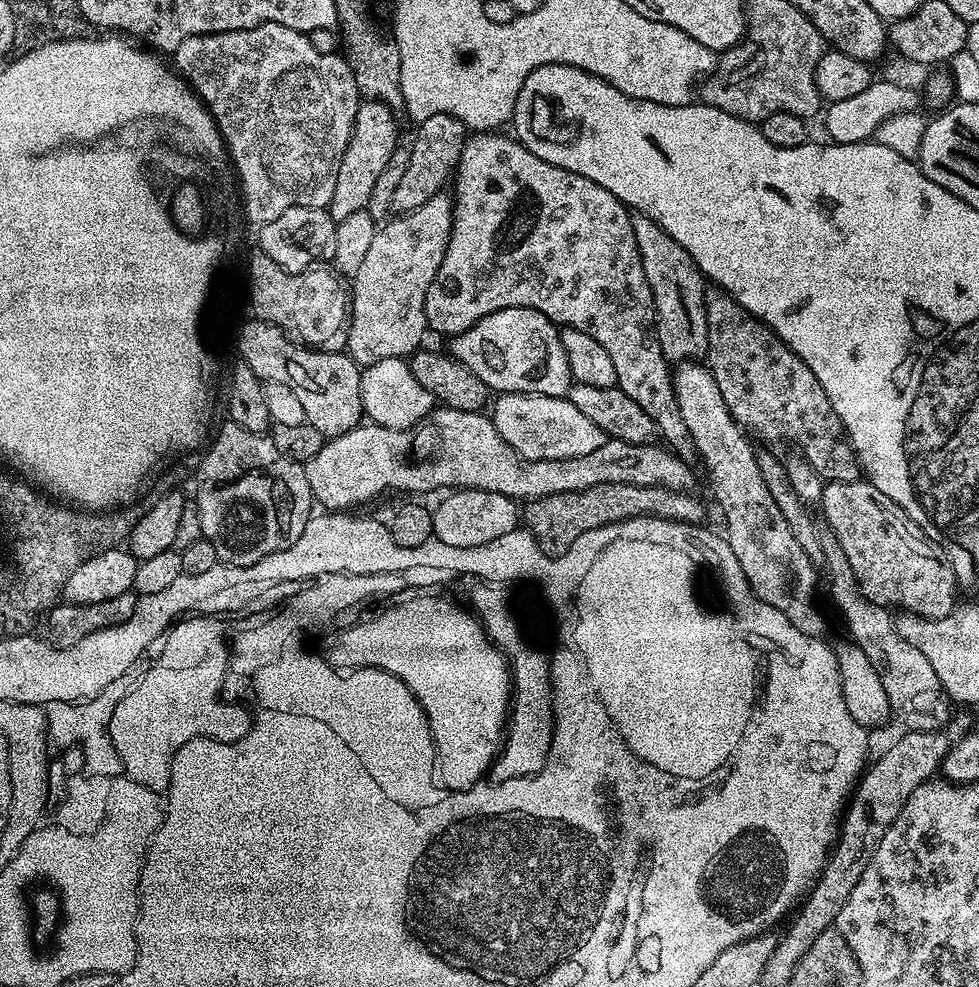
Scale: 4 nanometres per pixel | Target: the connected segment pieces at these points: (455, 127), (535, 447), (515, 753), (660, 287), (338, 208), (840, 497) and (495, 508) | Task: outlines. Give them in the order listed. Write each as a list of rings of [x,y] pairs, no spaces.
[[[434,114],[434,118],[426,118],[415,125],[416,137],[410,141],[410,163],[406,166],[406,174],[401,179],[397,189],[394,190],[394,202],[392,212],[403,214],[410,210],[418,210],[422,202],[430,202],[445,187],[444,183],[449,183],[450,177],[455,173],[456,164],[460,161],[460,155],[464,149],[466,139],[466,129],[462,121],[454,118],[450,114]]]
[[[505,392],[495,397],[490,415],[498,434],[527,460],[580,458],[598,450],[606,439],[604,432],[562,396],[531,396],[529,392]]]
[[[468,582],[464,592],[468,604],[474,600],[476,604],[480,604],[478,611],[484,612],[484,620],[492,624],[492,632],[500,636],[500,644],[508,644],[508,648],[512,648],[510,656],[516,656],[516,666],[510,670],[514,687],[510,693],[510,719],[507,721],[504,737],[508,750],[492,761],[491,779],[497,781],[536,776],[542,766],[546,766],[554,727],[552,665],[549,657],[532,648],[534,644],[531,639],[520,640],[520,632],[516,632],[516,624],[512,624],[512,616],[508,616],[508,608],[504,608],[504,596],[500,596],[500,592],[492,592],[492,588],[480,588],[476,582]]]
[[[633,215],[632,225],[638,254],[642,254],[642,268],[646,270],[646,282],[650,282],[650,294],[656,307],[656,337],[660,339],[665,358],[670,362],[696,362],[707,357],[706,281],[699,266],[649,216]]]
[[[365,99],[361,103],[354,118],[352,137],[336,166],[338,178],[334,182],[334,198],[330,198],[326,209],[333,220],[350,218],[350,214],[358,214],[367,209],[374,182],[378,182],[382,170],[386,170],[386,162],[390,162],[390,154],[394,154],[398,147],[396,116],[397,113],[381,100]]]
[[[864,478],[854,482],[825,483],[819,507],[824,508],[824,520],[841,542],[842,549],[845,550],[846,557],[849,558],[854,574],[861,584],[861,592],[868,600],[875,604],[883,604],[892,610],[912,612],[915,616],[925,616],[931,620],[942,618],[957,607],[958,581],[952,564],[948,561],[947,552],[943,552],[924,533],[924,529],[916,527],[906,510],[902,510],[898,502],[886,498],[886,494],[878,490],[878,486],[869,484]]]
[[[476,488],[452,490],[440,505],[432,508],[432,535],[435,539],[446,542],[446,546],[469,548],[482,546],[502,538],[502,534],[517,531],[522,524],[522,512],[517,501],[506,494],[480,492]]]

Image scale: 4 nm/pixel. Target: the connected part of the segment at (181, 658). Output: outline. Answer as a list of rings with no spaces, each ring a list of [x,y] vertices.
[[[196,620],[190,626],[182,626],[180,632],[163,637],[162,643],[164,649],[158,662],[145,667],[144,677],[142,674],[137,679],[108,720],[108,733],[121,762],[132,772],[133,778],[154,788],[169,784],[174,754],[186,746],[186,742],[197,740],[200,736],[206,736],[209,740],[234,740],[254,723],[251,711],[243,703],[227,704],[220,700],[220,687],[223,689],[226,684],[224,675],[230,655],[228,639],[226,634],[221,633],[221,627],[210,625],[205,620]]]

